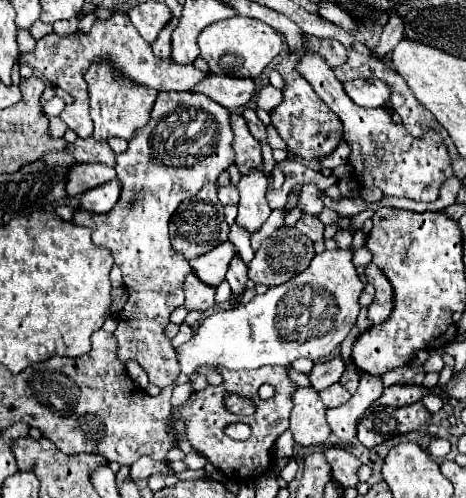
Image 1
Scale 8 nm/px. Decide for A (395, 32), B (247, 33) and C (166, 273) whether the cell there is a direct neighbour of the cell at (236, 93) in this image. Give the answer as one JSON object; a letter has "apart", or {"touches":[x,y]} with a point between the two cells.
{"A":"apart","B":{"touches":[232,76]},"C":{"touches":[212,99]}}

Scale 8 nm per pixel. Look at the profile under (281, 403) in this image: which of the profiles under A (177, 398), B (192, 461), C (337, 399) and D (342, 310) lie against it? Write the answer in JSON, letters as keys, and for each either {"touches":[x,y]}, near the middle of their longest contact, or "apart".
{"A":{"touches":[185,401]},"B":{"touches":[201,454]},"C":"apart","D":{"touches":[250,369]}}

